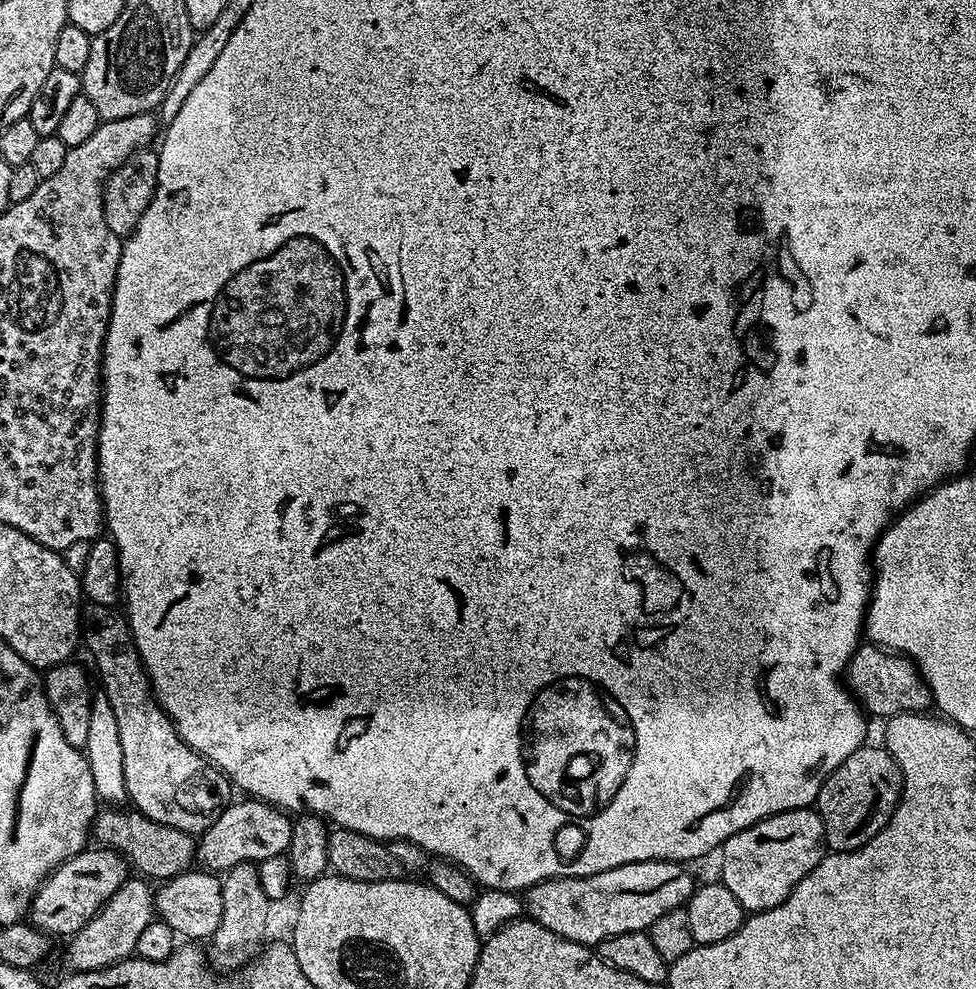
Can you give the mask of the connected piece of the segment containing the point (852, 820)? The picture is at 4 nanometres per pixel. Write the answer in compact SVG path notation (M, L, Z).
M862 746L854 750L854 754L850 754L850 758L842 762L842 766L838 766L829 774L822 790L816 795L814 808L822 818L824 843L832 852L852 852L856 848L861 848L863 844L869 844L888 825L900 800L902 777L896 759L883 746L868 747Z

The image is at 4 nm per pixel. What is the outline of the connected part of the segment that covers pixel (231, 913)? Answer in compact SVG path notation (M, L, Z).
M239 864L223 873L222 922L210 938L210 956L217 969L228 968L239 960L247 961L261 951L264 935L268 932L268 907L270 901L266 890L262 890L260 870L256 864Z

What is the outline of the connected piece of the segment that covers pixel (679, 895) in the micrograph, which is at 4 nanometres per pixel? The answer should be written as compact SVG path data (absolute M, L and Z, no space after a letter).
M647 860L589 876L543 880L527 889L526 912L545 932L558 934L561 940L569 940L577 946L595 946L614 934L645 931L658 922L662 914L684 908L698 887L684 868L687 867L683 863L674 860Z

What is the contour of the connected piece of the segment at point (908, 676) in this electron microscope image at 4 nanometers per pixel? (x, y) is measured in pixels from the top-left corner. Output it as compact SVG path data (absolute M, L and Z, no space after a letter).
M871 642L861 643L852 656L846 669L846 680L856 680L851 691L858 697L859 703L869 713L887 718L897 716L899 712L929 711L932 704L932 692L922 674L916 669L916 664L907 656L889 652Z

